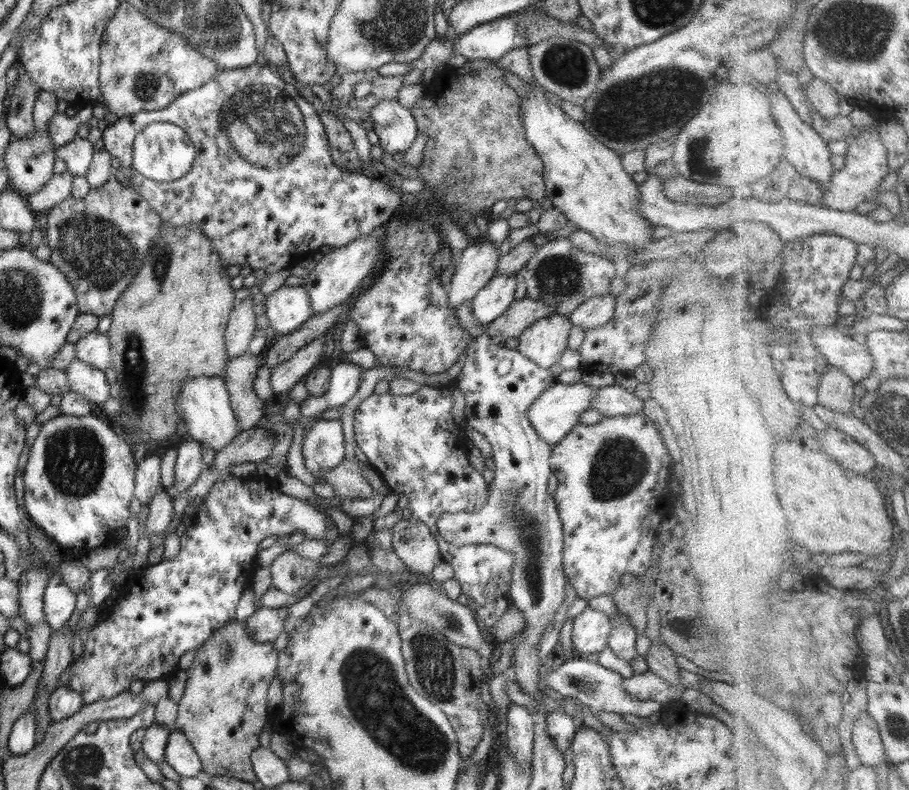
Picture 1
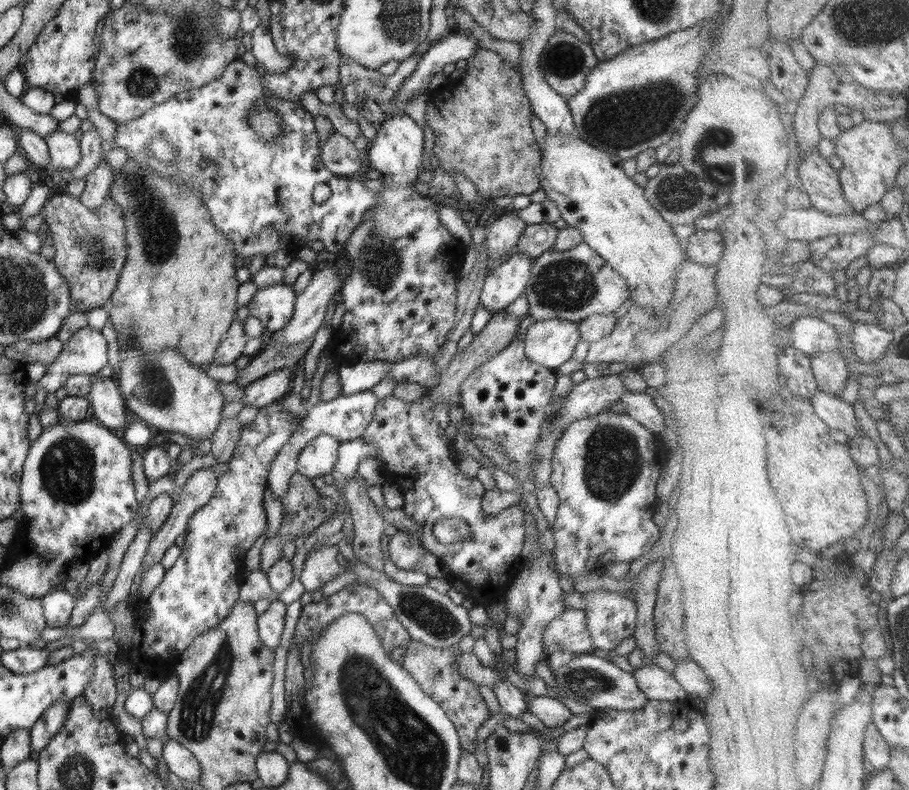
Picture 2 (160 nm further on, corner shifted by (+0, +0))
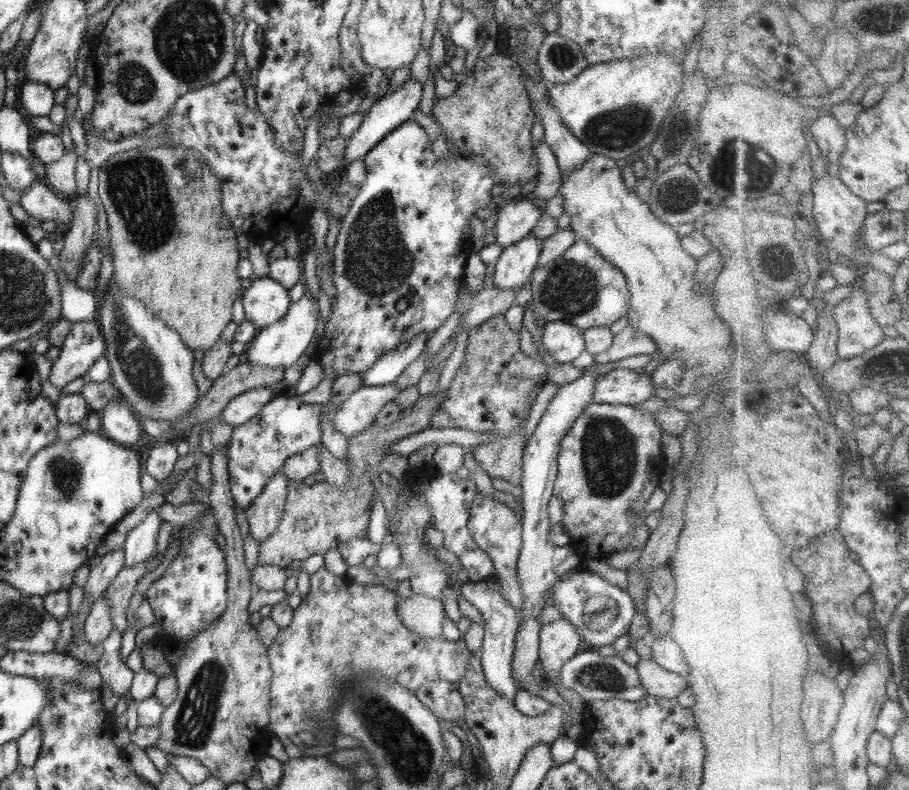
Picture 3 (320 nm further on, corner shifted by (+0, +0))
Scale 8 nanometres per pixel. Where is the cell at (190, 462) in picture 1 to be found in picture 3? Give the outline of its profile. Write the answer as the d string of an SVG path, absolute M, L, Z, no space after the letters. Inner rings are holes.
M156 508L144 521L127 534L123 551L124 567L132 568L157 553L156 538L162 521Z

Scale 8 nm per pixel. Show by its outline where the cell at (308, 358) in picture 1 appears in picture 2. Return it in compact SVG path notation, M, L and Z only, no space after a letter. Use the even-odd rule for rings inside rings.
M294 367L277 370L245 385L244 404L261 409L266 405L279 402L288 393Z

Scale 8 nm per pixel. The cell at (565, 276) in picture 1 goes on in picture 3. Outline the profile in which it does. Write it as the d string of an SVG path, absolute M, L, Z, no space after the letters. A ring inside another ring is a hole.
M577 238L550 265L537 267L533 271L529 287L532 290L529 305L534 307L535 314L544 316L546 321L568 322L581 331L595 326L610 327L629 312L631 293L626 277L584 239Z

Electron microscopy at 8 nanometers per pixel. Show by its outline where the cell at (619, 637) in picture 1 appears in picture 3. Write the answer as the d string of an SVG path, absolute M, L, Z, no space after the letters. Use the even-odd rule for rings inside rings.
M584 566L582 571L573 569L565 572L553 585L554 613L567 618L588 646L606 646L619 636L628 634L636 607L634 600L625 590L613 586L603 576L587 570Z

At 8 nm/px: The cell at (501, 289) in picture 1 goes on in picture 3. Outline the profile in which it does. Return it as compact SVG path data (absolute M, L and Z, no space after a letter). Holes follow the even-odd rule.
M532 234L504 248L495 264L492 285L499 289L524 286L537 268L543 240Z

